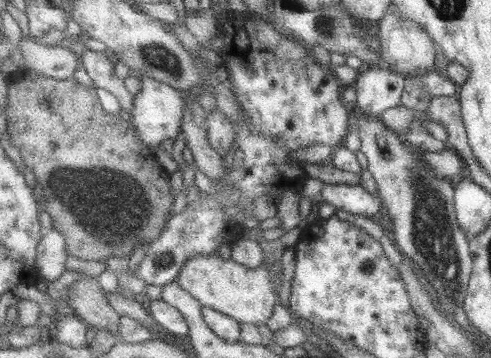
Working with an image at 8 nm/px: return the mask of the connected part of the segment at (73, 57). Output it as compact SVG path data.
M36 38L21 39L20 51L26 60L27 71L55 79L67 79L75 76L75 70L82 62L80 50L68 48L61 44L50 46L39 43Z

